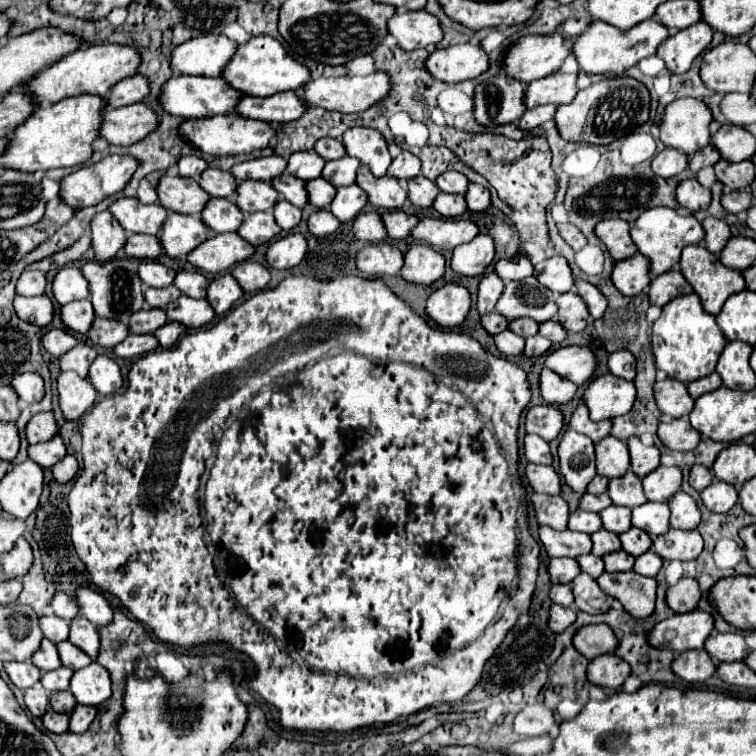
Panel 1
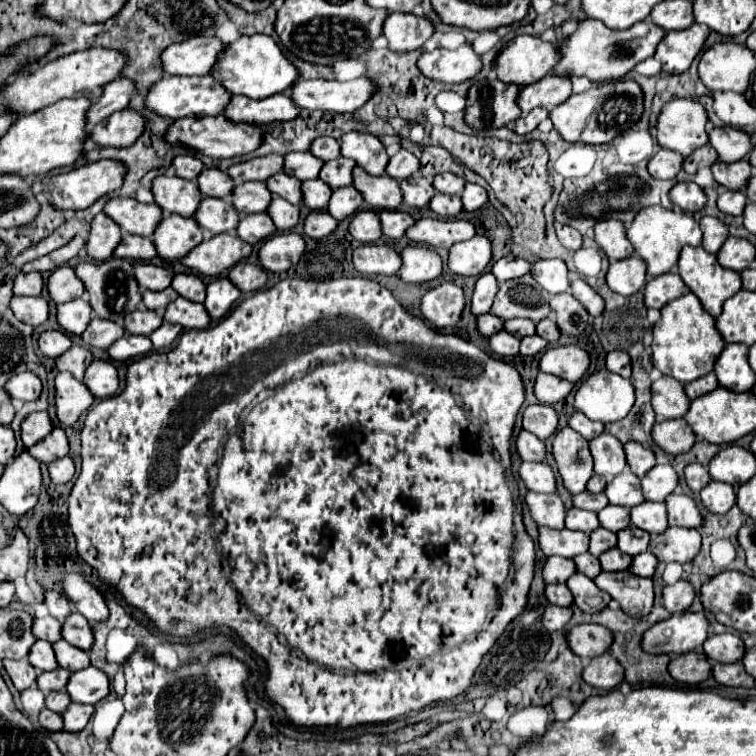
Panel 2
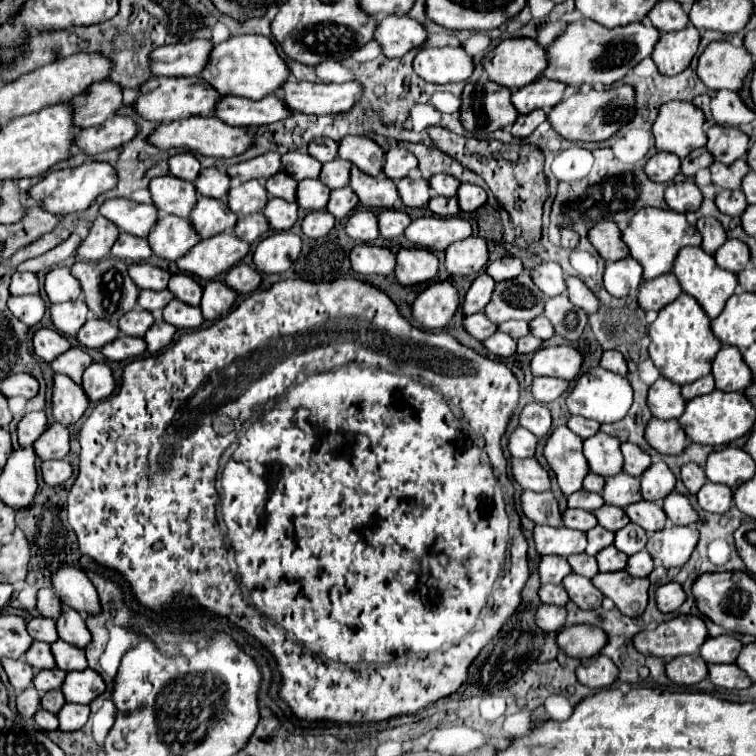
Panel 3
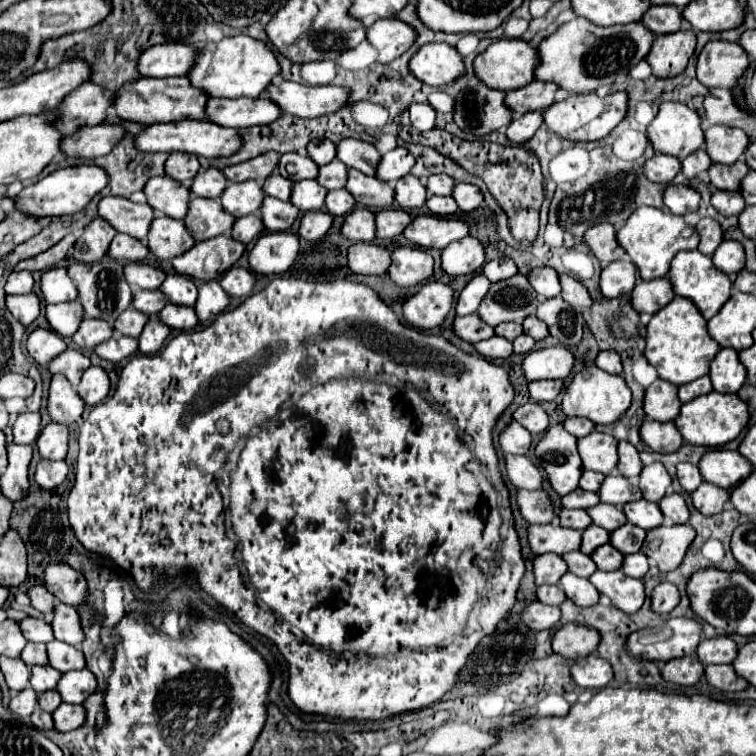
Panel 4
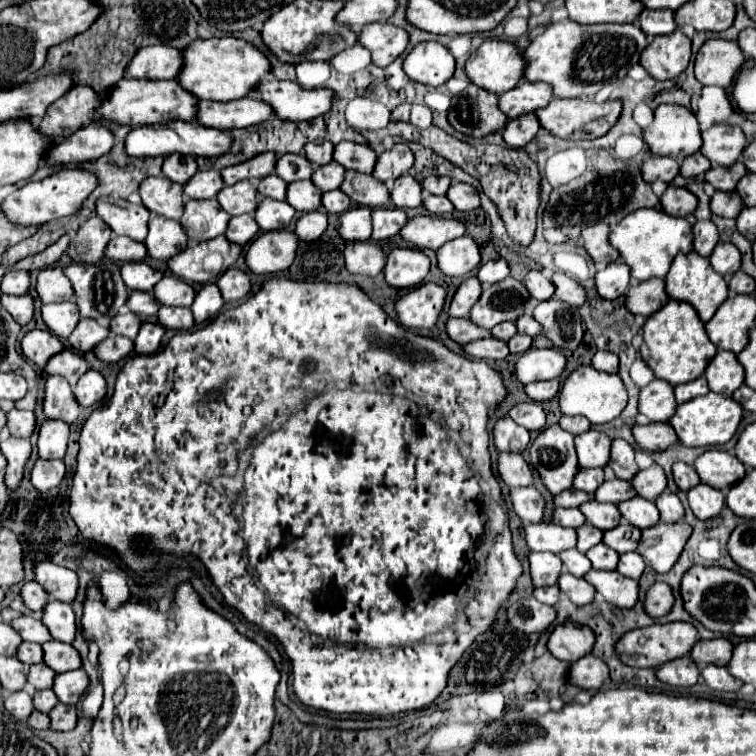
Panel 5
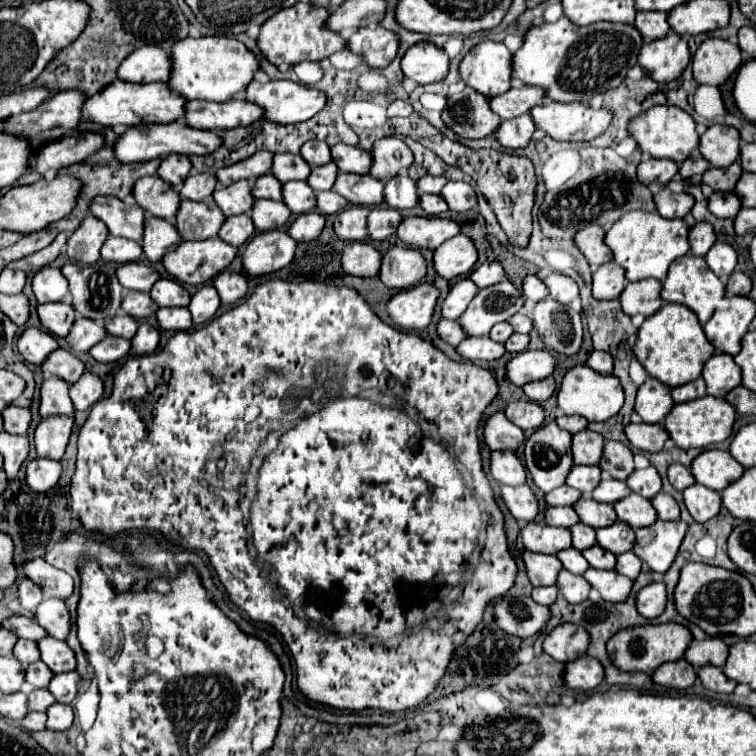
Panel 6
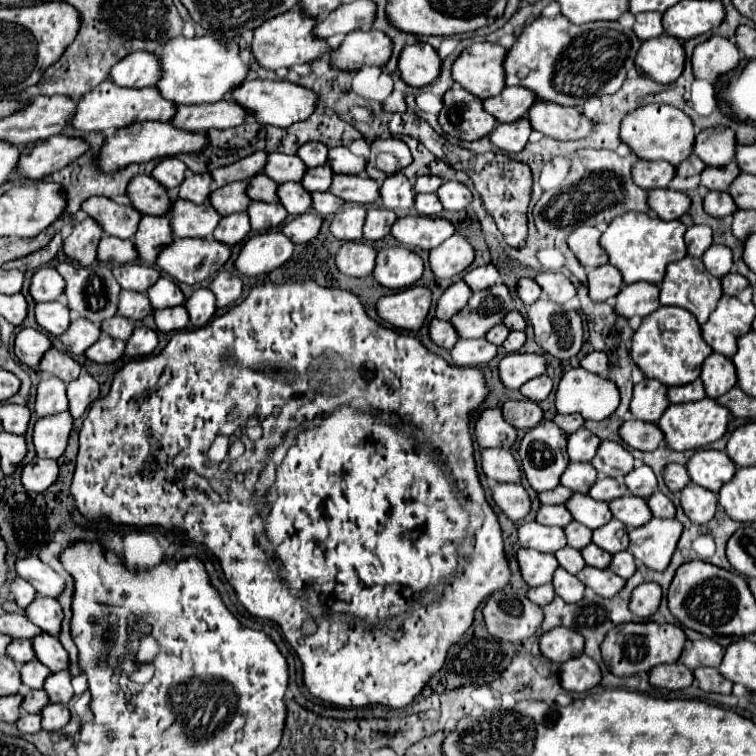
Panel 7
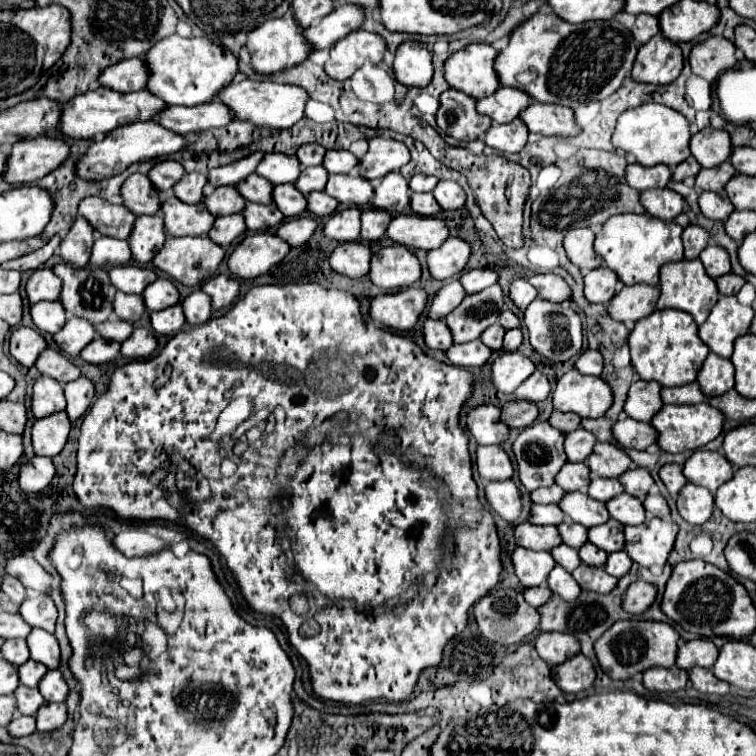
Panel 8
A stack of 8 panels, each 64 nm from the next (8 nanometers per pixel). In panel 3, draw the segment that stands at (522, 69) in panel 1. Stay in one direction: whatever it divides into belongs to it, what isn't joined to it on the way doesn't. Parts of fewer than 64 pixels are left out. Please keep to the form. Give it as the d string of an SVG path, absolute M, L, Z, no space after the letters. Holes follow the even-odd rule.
M506 38L482 58L488 78L510 90L518 90L542 76L546 50L532 38Z

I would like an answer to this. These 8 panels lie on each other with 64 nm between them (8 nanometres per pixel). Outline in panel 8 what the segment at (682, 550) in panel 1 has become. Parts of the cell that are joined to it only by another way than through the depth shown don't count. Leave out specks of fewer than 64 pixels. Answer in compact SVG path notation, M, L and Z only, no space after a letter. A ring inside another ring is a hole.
M652 518L638 526L624 526L624 552L644 568L664 566L674 546L678 526L672 520Z

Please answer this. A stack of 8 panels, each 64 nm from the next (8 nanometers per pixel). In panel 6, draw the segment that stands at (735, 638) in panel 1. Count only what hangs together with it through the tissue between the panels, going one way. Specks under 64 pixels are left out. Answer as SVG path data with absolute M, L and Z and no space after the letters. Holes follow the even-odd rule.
M706 638L702 642L692 640L684 654L684 660L688 660L696 670L706 664L722 666L726 662L726 652L728 646L720 638Z

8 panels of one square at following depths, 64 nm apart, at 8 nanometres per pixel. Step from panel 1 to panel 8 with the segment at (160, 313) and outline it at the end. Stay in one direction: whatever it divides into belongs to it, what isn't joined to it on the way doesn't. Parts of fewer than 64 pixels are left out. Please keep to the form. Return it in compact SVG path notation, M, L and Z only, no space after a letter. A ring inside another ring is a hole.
M112 318L112 320L106 320L106 322L94 326L96 334L106 338L106 340L110 340L110 342L122 342L122 340L126 340L126 336L130 336L132 328L134 326L130 322L124 322L124 320L118 320L118 318Z

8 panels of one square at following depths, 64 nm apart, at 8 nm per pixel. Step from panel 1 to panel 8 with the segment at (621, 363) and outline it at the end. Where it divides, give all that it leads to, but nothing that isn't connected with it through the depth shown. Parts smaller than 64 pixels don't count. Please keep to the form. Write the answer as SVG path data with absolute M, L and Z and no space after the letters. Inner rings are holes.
M586 350L578 356L576 360L576 370L580 374L590 374L590 376L600 376L602 374L602 354L596 350Z

